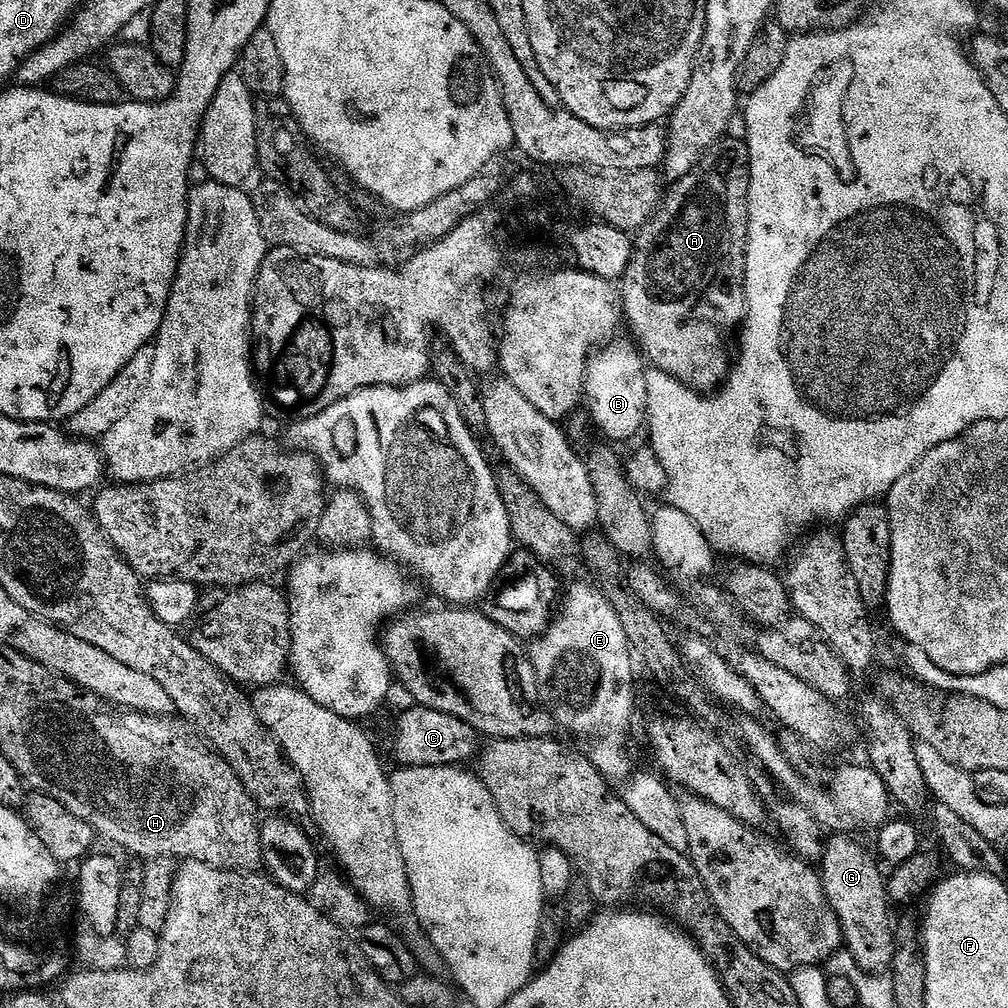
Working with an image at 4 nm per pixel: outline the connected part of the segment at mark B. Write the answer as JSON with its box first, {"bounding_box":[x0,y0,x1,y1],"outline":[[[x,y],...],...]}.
{"bounding_box":[582,341,649,442],"outline":[[[615,341],[589,353],[583,371],[582,404],[595,426],[607,441],[624,442],[643,431],[646,422],[647,381],[649,367],[641,353]]]}

